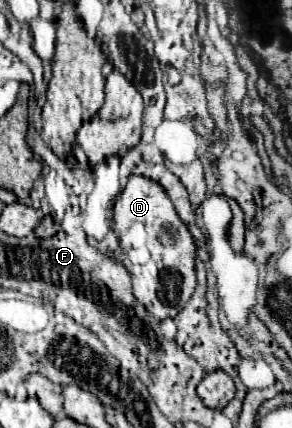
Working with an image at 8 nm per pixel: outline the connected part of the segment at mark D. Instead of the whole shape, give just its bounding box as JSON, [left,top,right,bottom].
[114,176,196,320]

